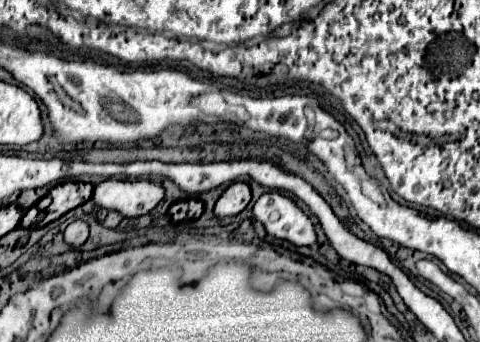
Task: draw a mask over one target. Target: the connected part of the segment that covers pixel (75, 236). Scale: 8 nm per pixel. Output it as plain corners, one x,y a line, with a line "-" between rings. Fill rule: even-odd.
75,220
65,230
65,242
71,246
81,246
89,236
89,226
85,220

